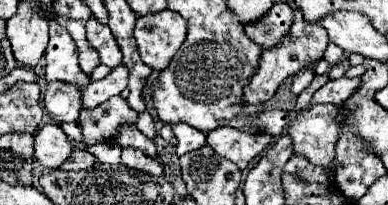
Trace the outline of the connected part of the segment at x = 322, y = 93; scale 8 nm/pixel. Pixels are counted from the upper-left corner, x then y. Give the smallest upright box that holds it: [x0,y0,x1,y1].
[311,78,361,104]

